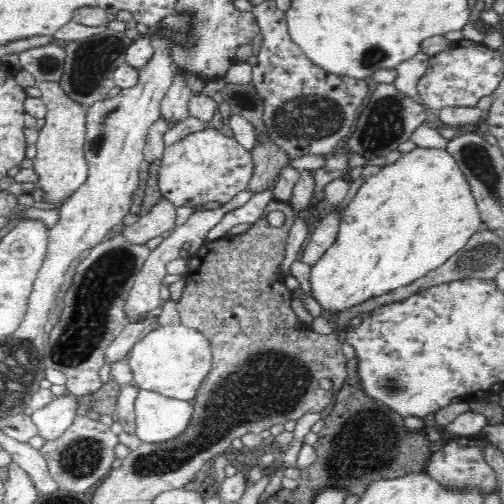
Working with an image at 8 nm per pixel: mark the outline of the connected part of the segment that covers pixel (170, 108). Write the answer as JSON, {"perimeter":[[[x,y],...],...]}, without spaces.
{"perimeter":[[[176,75],[172,86],[161,100],[159,117],[168,124],[178,124],[189,116],[187,102],[192,96],[192,90],[188,87],[187,79],[188,77]]]}

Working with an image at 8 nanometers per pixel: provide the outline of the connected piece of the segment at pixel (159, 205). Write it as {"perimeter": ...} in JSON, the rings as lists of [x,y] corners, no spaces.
{"perimeter":[[[160,198],[144,216],[140,215],[134,224],[121,227],[122,235],[132,243],[146,243],[161,236],[167,230],[175,228],[176,209],[175,204],[168,198]]]}

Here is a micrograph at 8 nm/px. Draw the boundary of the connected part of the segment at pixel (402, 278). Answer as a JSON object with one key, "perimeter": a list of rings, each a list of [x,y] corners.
{"perimeter":[[[414,148],[411,152],[400,154],[400,158],[395,160],[394,164],[385,165],[383,168],[378,169],[364,180],[358,190],[356,190],[356,194],[352,196],[352,200],[348,202],[348,206],[342,210],[342,215],[339,216],[337,233],[332,244],[329,244],[328,248],[325,248],[324,252],[319,256],[319,259],[310,266],[310,272],[308,272],[308,292],[316,300],[316,304],[322,308],[321,312],[324,312],[324,316],[334,316],[338,312],[344,312],[344,310],[356,306],[356,304],[366,302],[369,298],[390,294],[392,290],[396,290],[396,288],[401,286],[408,286],[411,282],[422,278],[427,272],[440,266],[446,259],[457,257],[472,235],[480,232],[482,229],[484,229],[484,226],[479,216],[477,204],[471,195],[466,179],[460,173],[458,167],[456,167],[452,157],[445,152],[445,149]]]}

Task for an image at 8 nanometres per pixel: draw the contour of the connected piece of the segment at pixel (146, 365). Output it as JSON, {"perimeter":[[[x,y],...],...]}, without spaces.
{"perimeter":[[[182,324],[162,326],[132,345],[126,363],[130,366],[136,388],[170,399],[189,401],[195,399],[210,372],[212,351],[208,339],[195,328],[186,328]]]}

